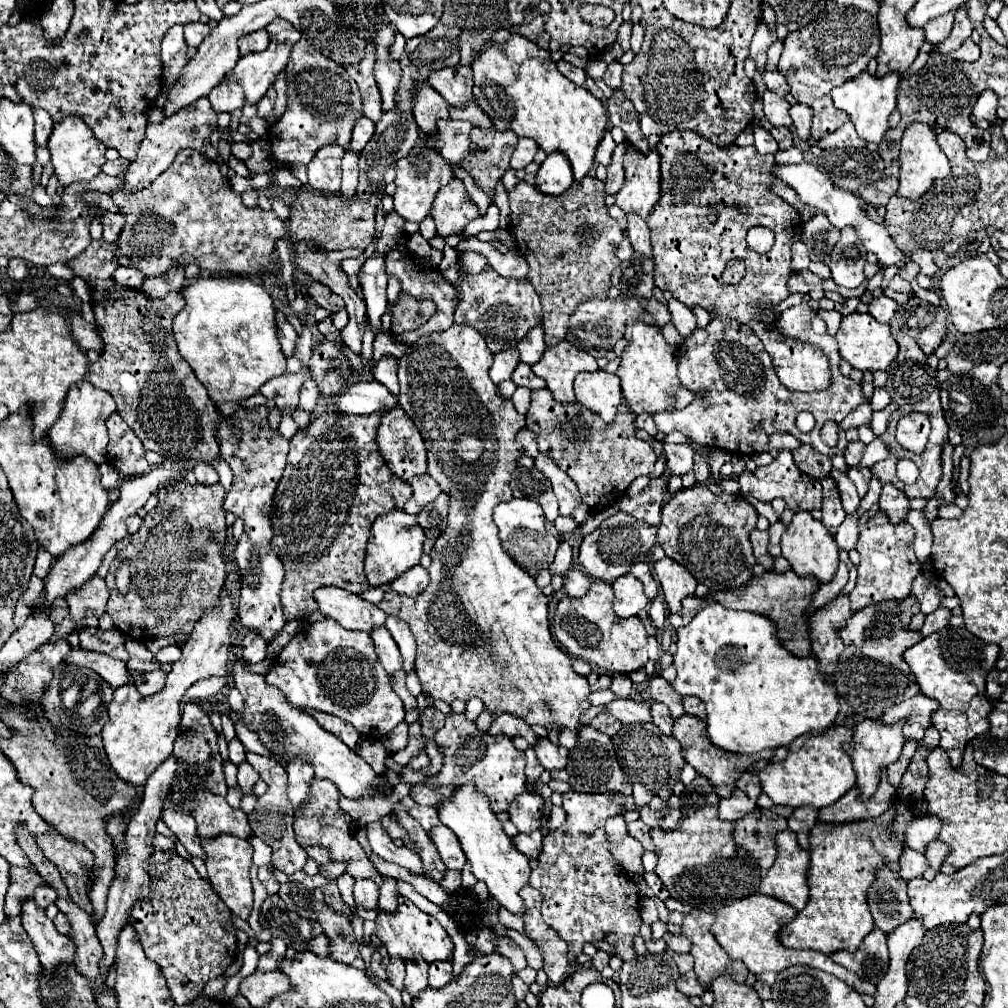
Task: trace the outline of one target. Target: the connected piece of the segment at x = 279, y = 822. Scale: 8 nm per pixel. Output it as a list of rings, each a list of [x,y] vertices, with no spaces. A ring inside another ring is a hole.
[[[247,753],[247,761],[255,769],[259,769],[261,779],[269,785],[267,793],[257,797],[253,813],[247,815],[251,831],[253,831],[255,837],[261,837],[273,849],[273,867],[277,867],[279,871],[283,871],[287,875],[293,875],[295,871],[303,869],[303,865],[307,861],[307,853],[295,841],[295,833],[293,833],[293,825],[291,825],[293,823],[293,809],[291,809],[291,803],[289,803],[289,797],[287,797],[287,771],[277,761],[265,759],[265,757],[255,755],[255,753]]]

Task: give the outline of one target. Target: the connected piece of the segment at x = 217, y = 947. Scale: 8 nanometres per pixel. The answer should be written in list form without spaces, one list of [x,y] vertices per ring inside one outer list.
[[[153,849],[149,877],[149,897],[135,903],[131,917],[145,955],[161,967],[173,1001],[185,1005],[199,997],[207,981],[223,975],[223,971],[235,961],[235,925],[231,911],[215,889],[199,877],[191,861],[181,859],[177,851]]]

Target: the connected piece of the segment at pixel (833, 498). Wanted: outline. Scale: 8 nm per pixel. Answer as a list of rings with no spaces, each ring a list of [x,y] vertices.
[[[825,477],[825,479],[821,481],[821,485],[823,485],[823,507],[821,507],[823,519],[821,519],[821,523],[825,525],[825,529],[827,529],[831,535],[835,535],[837,529],[839,529],[839,525],[841,525],[843,519],[845,519],[845,511],[843,511],[843,507],[841,507],[841,499],[839,499],[835,481],[833,481],[831,477]]]

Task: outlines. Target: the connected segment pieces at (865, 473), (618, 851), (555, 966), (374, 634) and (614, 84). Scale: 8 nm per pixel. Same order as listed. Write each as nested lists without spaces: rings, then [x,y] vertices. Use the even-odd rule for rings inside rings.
[[[851,467],[849,469],[849,479],[855,483],[859,497],[865,497],[865,493],[869,491],[869,481],[871,481],[871,471],[867,467]]]
[[[623,815],[609,817],[605,823],[605,833],[607,833],[611,855],[623,865],[627,875],[629,877],[643,877],[643,873],[645,873],[643,865],[641,865],[643,847],[637,839],[629,837]]]
[[[525,885],[521,889],[523,903],[527,905],[527,913],[523,913],[523,931],[527,937],[531,937],[543,951],[545,957],[545,973],[553,985],[565,979],[567,973],[567,943],[541,919],[541,901],[543,895],[531,887]]]
[[[381,625],[379,629],[371,629],[371,639],[375,643],[375,653],[383,665],[383,669],[393,675],[397,669],[403,667],[403,659],[399,653],[397,643],[393,641],[391,633]]]
[[[613,61],[605,75],[603,75],[603,81],[611,87],[611,89],[621,89],[621,73],[623,73],[623,65],[619,61]]]

